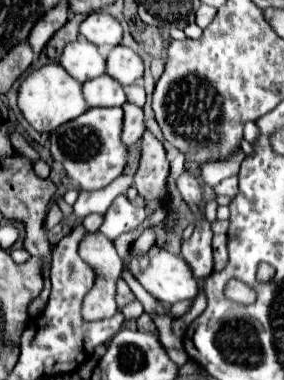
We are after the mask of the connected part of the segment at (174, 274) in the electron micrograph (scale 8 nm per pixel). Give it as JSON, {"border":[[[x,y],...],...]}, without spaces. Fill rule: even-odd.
{"border":[[[152,246],[142,258],[130,254],[130,272],[156,300],[164,304],[172,306],[198,296],[198,280],[190,266],[180,256],[156,246]]]}

